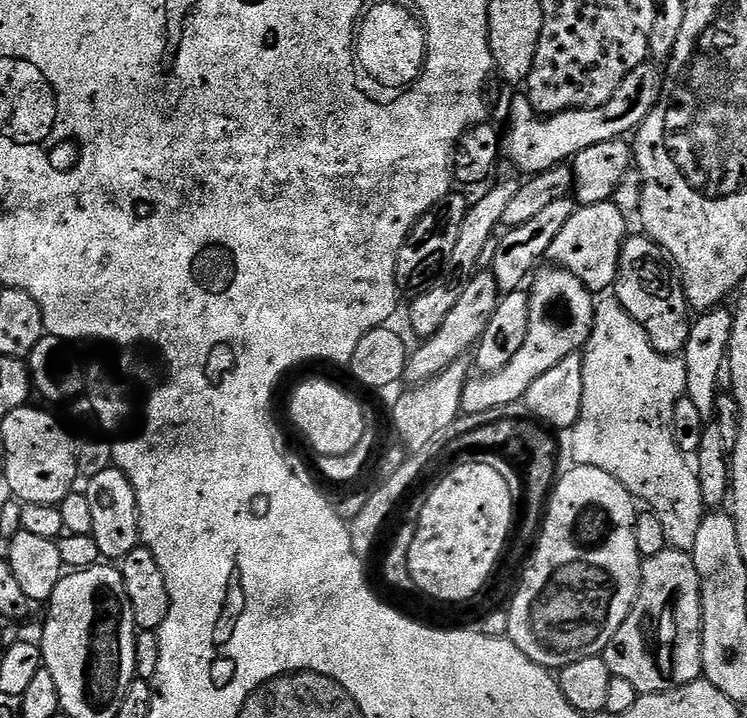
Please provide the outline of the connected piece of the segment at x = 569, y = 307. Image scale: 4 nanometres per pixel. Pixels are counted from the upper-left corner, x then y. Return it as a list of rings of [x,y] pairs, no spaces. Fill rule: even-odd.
[[[541,267],[530,280],[530,330],[526,330],[522,350],[518,350],[518,354],[514,354],[514,358],[502,370],[481,375],[481,380],[469,379],[462,390],[460,410],[463,415],[473,416],[489,412],[492,408],[521,403],[526,390],[530,390],[533,382],[542,378],[550,366],[558,366],[562,358],[577,355],[587,345],[596,317],[596,300],[592,289],[565,268],[547,267]]]

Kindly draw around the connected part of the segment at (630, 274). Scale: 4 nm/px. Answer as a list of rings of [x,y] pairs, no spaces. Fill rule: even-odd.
[[[632,234],[625,239],[614,296],[634,319],[643,324],[650,342],[663,356],[683,353],[694,321],[690,298],[684,293],[684,281],[668,253],[648,236]]]

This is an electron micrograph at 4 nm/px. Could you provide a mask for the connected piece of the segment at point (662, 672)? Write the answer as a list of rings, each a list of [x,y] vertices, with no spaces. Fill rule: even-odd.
[[[668,547],[662,554],[654,554],[643,561],[640,570],[640,593],[636,595],[636,604],[630,610],[626,622],[610,638],[602,653],[606,666],[614,676],[634,682],[641,694],[649,692],[669,692],[701,679],[704,663],[702,662],[702,590],[698,570],[691,555],[679,548]]]

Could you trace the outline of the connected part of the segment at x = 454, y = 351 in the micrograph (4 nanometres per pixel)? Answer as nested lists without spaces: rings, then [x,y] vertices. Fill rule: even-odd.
[[[478,270],[472,277],[464,283],[464,288],[458,294],[458,302],[454,302],[454,310],[446,314],[446,320],[438,326],[438,330],[432,336],[427,337],[417,348],[411,349],[406,370],[404,371],[404,380],[409,385],[421,384],[423,380],[437,376],[446,366],[450,366],[454,361],[461,359],[475,349],[476,341],[480,339],[482,330],[486,330],[486,322],[496,309],[498,299],[498,289],[496,279],[490,270]]]

